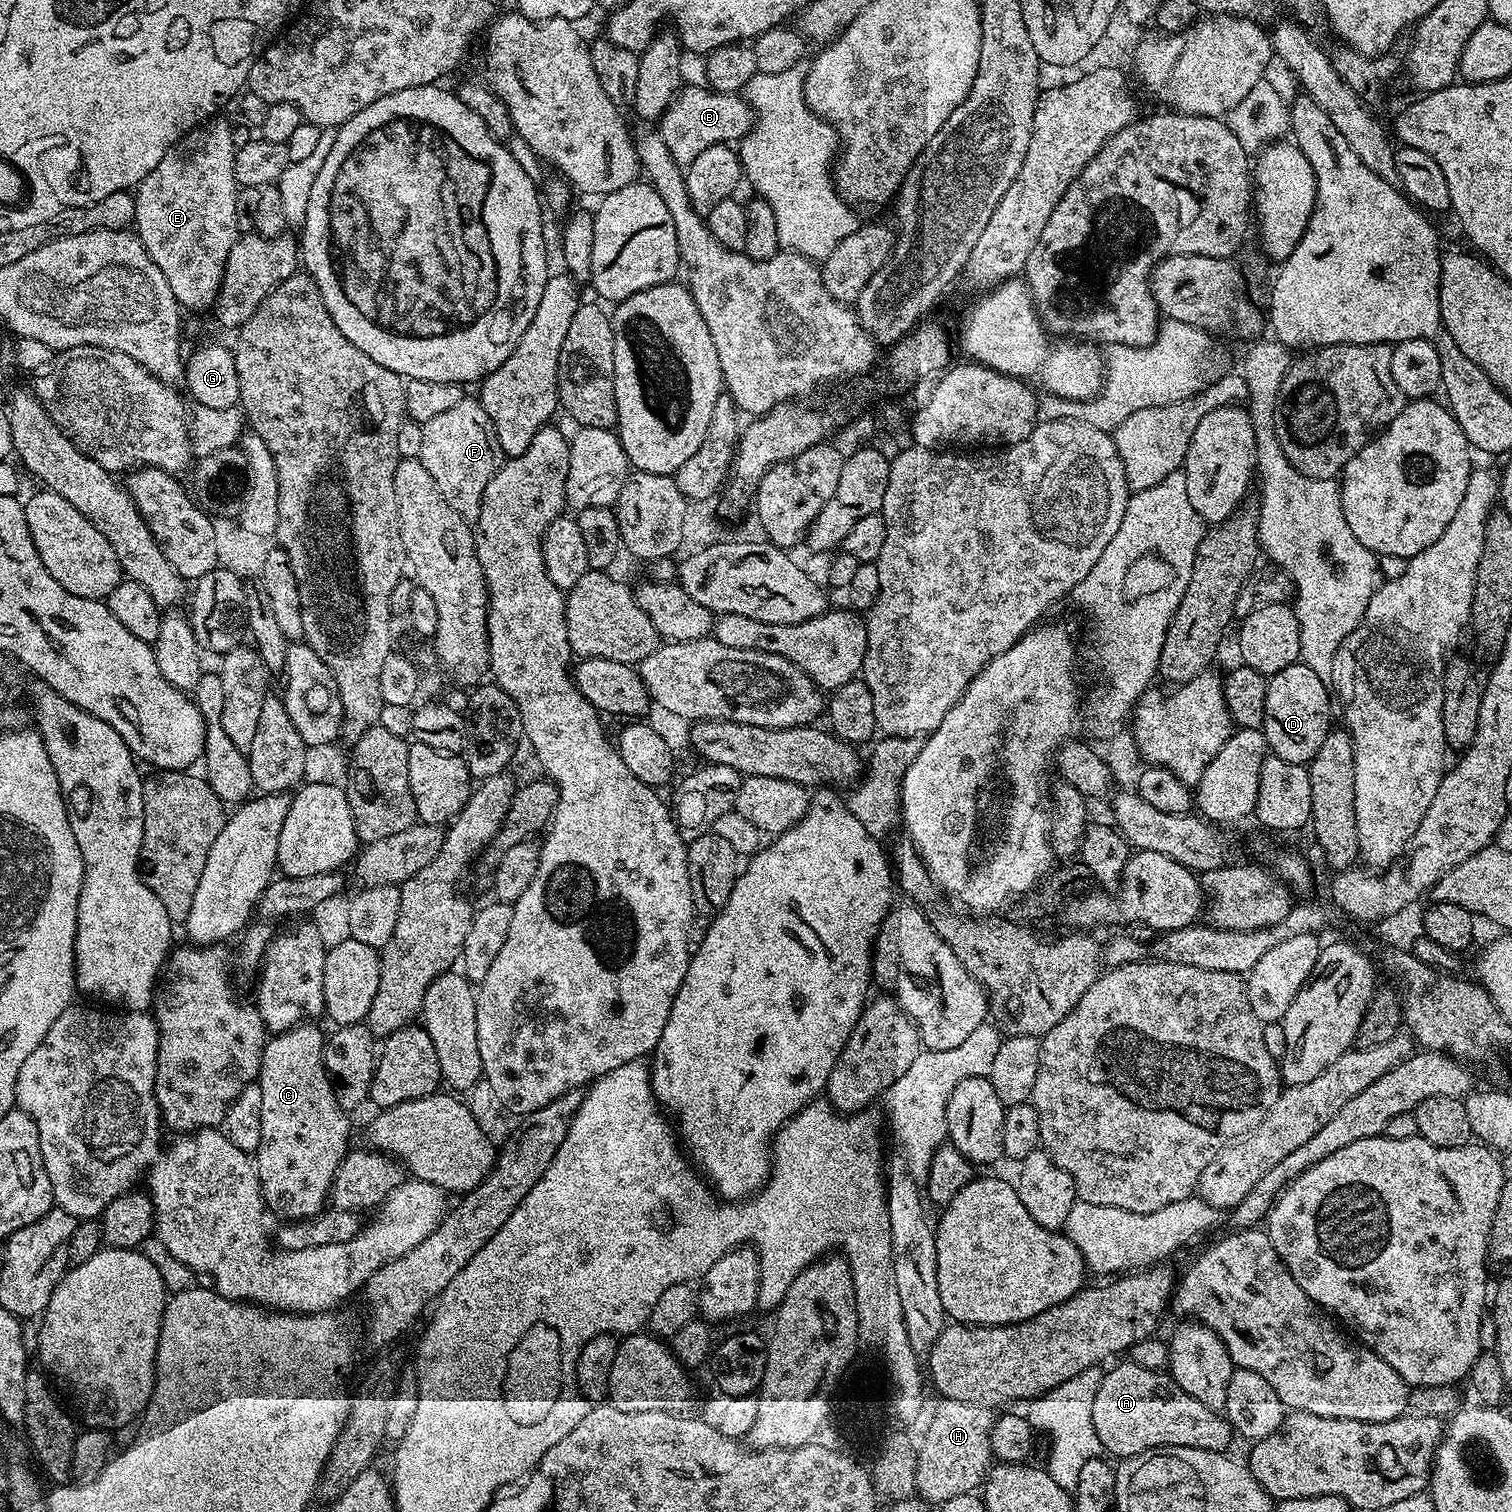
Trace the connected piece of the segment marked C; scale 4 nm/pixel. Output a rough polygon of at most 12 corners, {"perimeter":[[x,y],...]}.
{"perimeter":[[325,1033],[265,1043],[265,1209],[319,1216],[350,1151]]}

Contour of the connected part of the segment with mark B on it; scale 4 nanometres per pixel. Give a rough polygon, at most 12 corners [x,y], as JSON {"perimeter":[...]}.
{"perimeter":[[681,87],[658,121],[687,166],[739,142],[754,113],[743,95]]}

